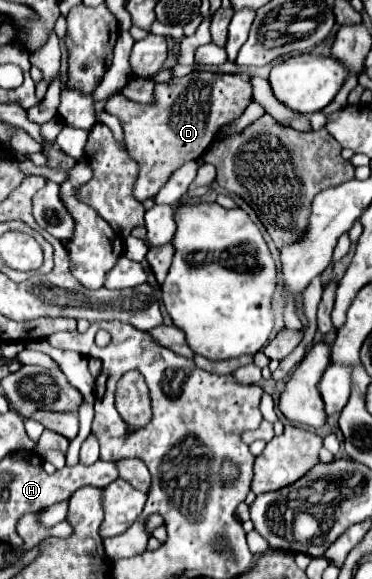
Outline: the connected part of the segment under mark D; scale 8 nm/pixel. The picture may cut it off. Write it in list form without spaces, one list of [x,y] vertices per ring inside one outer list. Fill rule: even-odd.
[[[197,71],[197,73],[185,75],[185,77],[171,79],[169,83],[155,85],[155,97],[153,97],[151,105],[135,107],[135,103],[131,99],[123,97],[121,93],[115,93],[113,97],[109,97],[105,103],[105,111],[119,117],[121,127],[125,131],[127,153],[131,155],[131,159],[135,159],[139,163],[139,177],[137,177],[135,189],[133,189],[135,199],[145,201],[145,199],[153,197],[175,169],[179,169],[185,161],[199,159],[207,151],[211,141],[217,137],[221,125],[227,121],[233,121],[235,117],[239,117],[245,111],[245,107],[251,103],[251,95],[253,95],[251,75],[247,75],[247,73],[229,75],[229,73]]]

